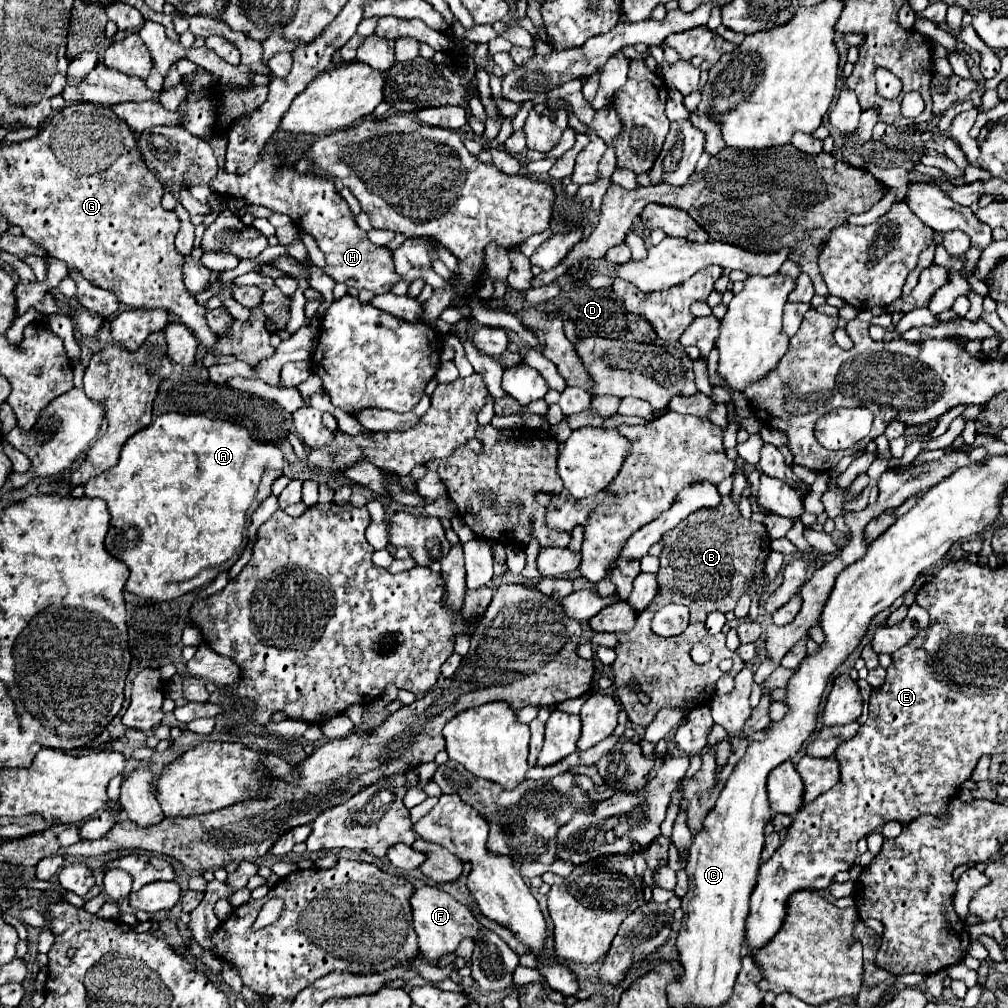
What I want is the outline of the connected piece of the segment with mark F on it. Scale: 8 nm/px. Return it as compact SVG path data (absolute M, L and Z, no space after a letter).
M430 885L416 889L416 893L412 895L412 921L418 933L420 955L424 957L426 963L438 963L438 959L446 955L454 955L462 939L466 937L476 939L480 937L482 931L482 923L474 917L474 913L466 905L456 901L446 891Z

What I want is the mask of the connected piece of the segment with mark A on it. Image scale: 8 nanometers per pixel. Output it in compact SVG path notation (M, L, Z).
M164 413L132 435L122 447L118 465L90 479L84 485L84 493L108 503L112 519L104 545L112 557L130 569L126 589L142 599L170 601L212 583L220 571L236 563L244 547L242 539L250 503L262 479L278 479L282 467L282 451L254 441L246 427L204 415Z

